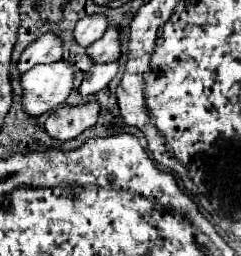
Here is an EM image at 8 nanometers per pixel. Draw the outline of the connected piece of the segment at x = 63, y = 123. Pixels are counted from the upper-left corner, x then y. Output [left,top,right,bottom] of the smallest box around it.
[45,103,99,139]

